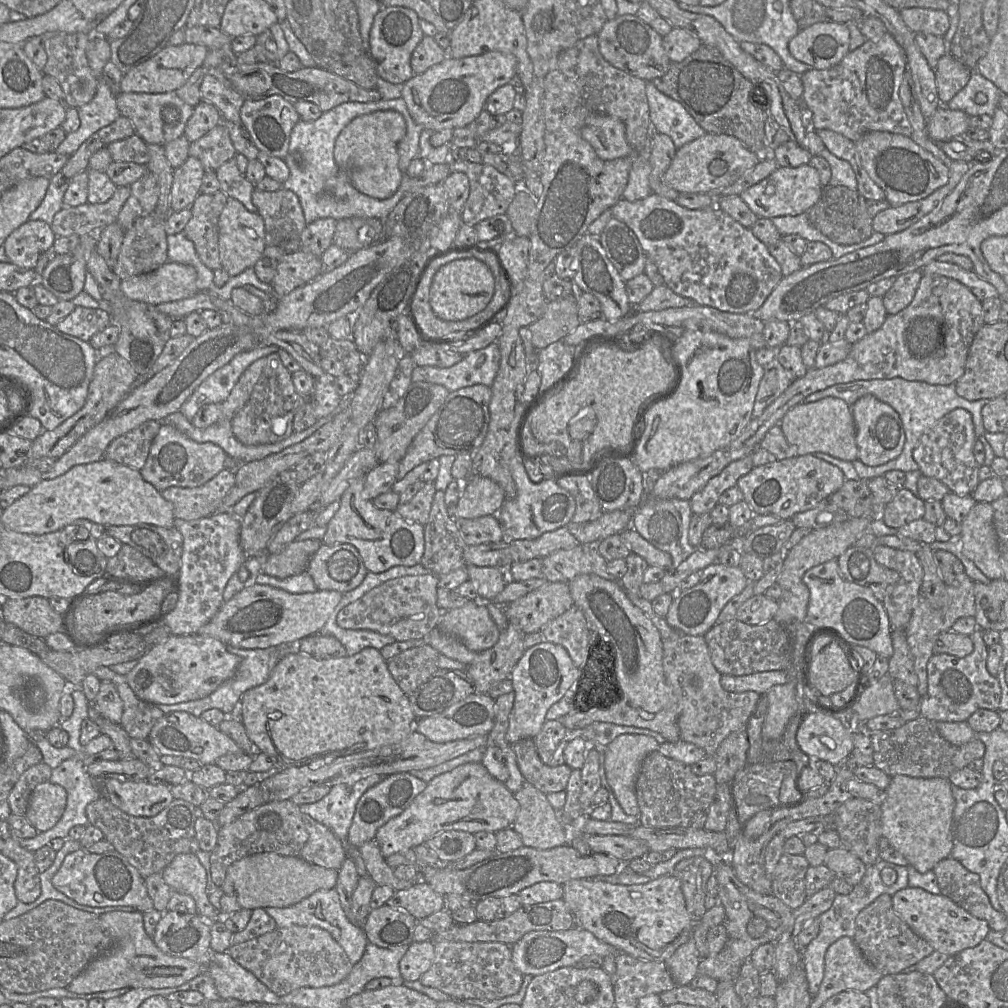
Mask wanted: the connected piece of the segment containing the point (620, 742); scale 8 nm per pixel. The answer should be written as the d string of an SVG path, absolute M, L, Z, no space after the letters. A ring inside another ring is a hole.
M623 734L605 749L604 768L608 785L623 811L640 818L636 782L643 760L661 744L643 734Z

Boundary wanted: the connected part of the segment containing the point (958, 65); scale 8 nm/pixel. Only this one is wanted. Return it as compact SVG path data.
M945 53L938 60L934 74L940 104L946 105L966 86L971 70L949 53Z

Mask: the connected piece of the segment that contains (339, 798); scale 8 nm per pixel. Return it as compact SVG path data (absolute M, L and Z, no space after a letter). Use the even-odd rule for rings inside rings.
M371 775L354 783L334 785L321 800L299 805L300 810L331 829L347 845L348 831L359 799L370 787L387 776Z

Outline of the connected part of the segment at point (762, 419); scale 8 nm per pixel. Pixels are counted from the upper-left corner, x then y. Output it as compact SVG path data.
M923 275L911 303L895 315L887 315L882 326L872 333L867 333L851 346L845 359L824 368L808 369L807 373L794 379L791 385L758 418L752 418L741 435L726 447L715 451L703 459L679 464L664 471L656 480L651 497L656 499L679 499L689 501L694 494L702 490L708 481L717 476L731 462L752 454L764 439L767 432L779 425L782 418L794 406L810 394L828 387L860 380L903 378L909 381L922 381L933 385L949 385L963 375L971 343L984 325L982 303L965 285L957 280L940 275Z

